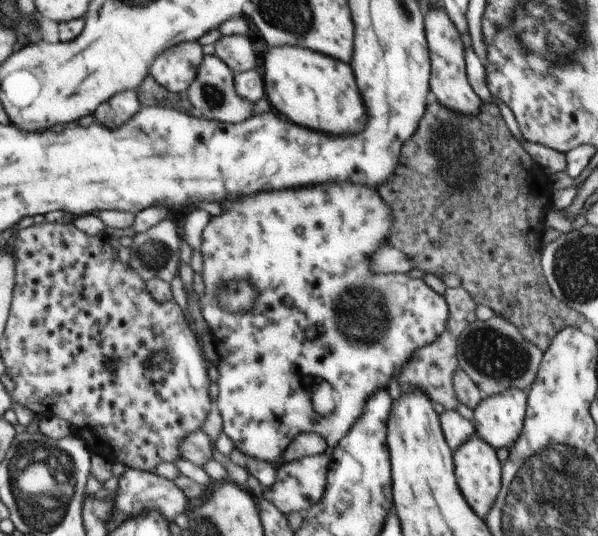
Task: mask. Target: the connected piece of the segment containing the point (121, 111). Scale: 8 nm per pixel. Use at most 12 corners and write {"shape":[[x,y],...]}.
{"shape":[[120,92],[100,104],[96,120],[120,126],[138,112],[136,92]]}

